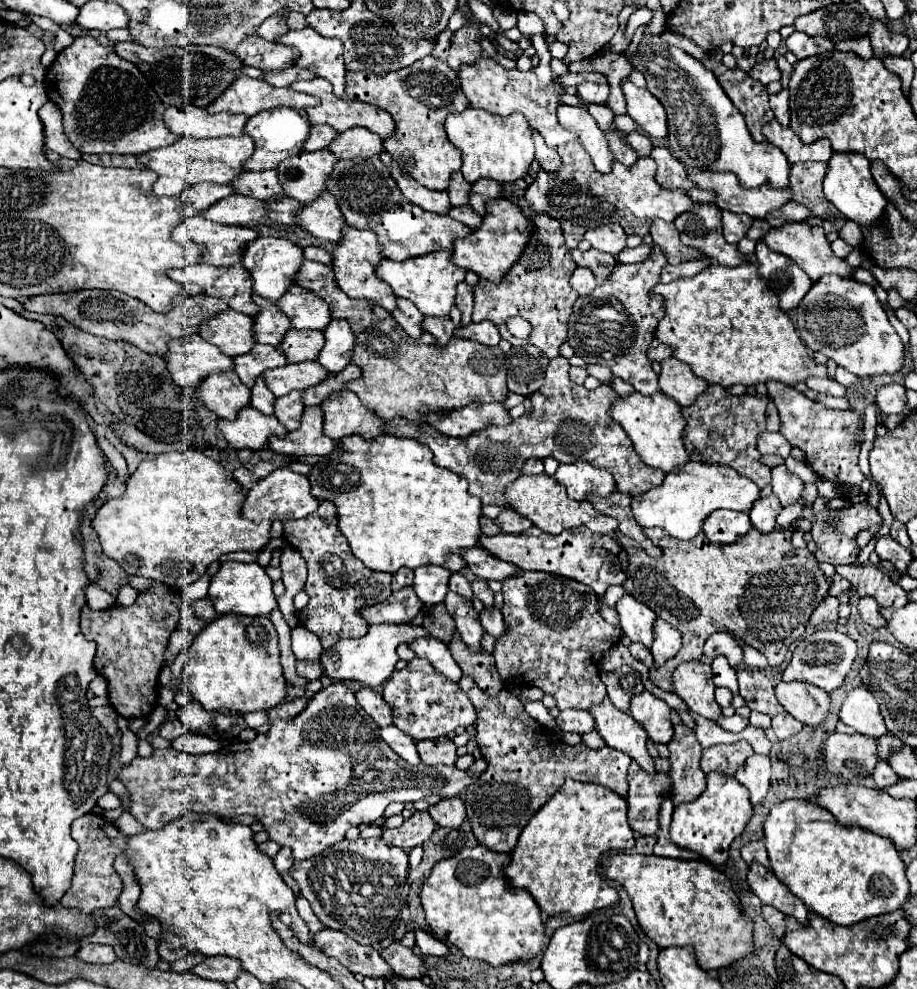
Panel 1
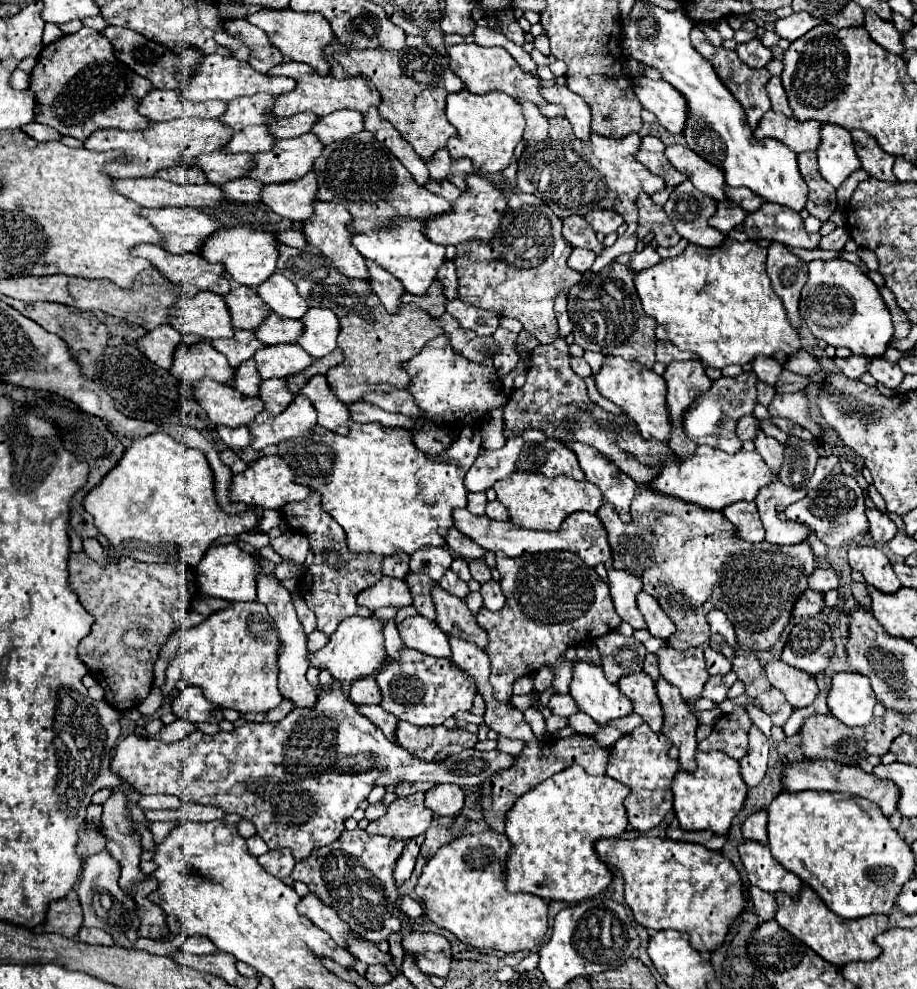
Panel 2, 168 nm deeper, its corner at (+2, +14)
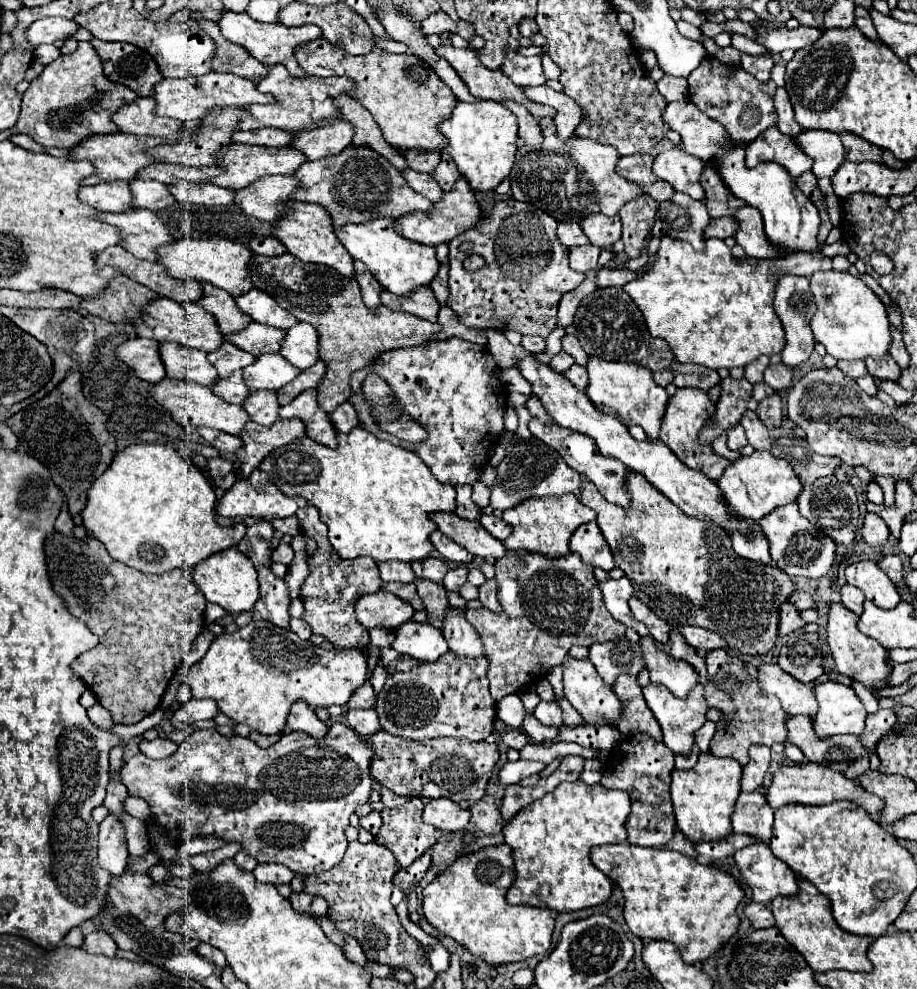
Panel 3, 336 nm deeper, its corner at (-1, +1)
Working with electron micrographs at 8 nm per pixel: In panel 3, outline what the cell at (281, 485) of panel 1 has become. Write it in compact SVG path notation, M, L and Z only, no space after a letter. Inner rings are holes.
M254 470L248 478L236 480L230 490L224 492L224 496L218 502L218 514L224 518L236 518L236 516L254 516L254 518L264 518L264 520L274 520L274 518L286 518L296 514L298 508L304 508L308 502L304 498L288 498L284 496L274 482L266 478L264 472Z

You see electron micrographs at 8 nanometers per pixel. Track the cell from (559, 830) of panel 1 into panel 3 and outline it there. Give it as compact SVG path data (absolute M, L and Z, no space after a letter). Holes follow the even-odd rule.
M562 782L544 798L524 806L510 822L504 824L502 832L506 844L512 848L512 858L516 864L516 880L512 882L506 902L508 904L528 904L538 908L550 908L556 912L574 912L582 908L592 908L606 902L612 894L612 882L592 866L588 854L596 844L620 844L626 840L624 822L630 814L630 798L624 790L608 790L602 784L588 786L584 782Z

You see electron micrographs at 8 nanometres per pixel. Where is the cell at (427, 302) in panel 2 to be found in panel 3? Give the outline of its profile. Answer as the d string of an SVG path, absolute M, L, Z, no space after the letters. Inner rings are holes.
M428 286L414 290L414 294L408 298L400 298L398 294L382 290L380 300L382 300L382 306L386 306L390 310L408 312L408 314L414 314L414 316L430 320L430 322L436 322L436 314L440 310L440 306L438 306L438 302L436 302L436 298Z

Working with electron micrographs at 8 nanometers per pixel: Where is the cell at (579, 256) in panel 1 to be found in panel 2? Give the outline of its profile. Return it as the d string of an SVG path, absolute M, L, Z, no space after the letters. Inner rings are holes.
M565 217L563 219L563 237L573 245L573 247L585 247L595 251L597 255L605 249L603 243L597 241L595 231L591 229L591 225L583 219L583 217Z

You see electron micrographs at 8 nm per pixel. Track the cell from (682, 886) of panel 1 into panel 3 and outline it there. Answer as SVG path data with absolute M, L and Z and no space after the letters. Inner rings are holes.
M628 842L612 846L594 846L590 850L590 860L598 870L602 870L614 884L620 886L624 894L624 920L630 932L644 942L648 940L668 940L680 948L684 962L696 964L718 952L728 938L738 930L740 918L736 914L738 904L744 898L744 890L736 878L714 866L704 866L694 858L666 848L642 848Z

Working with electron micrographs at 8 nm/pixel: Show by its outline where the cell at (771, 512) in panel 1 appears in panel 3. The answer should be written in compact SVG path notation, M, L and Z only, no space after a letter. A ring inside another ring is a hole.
M796 502L774 510L772 514L764 516L758 524L770 542L772 560L788 576L792 576L792 578L804 576L804 578L818 580L830 572L830 568L836 560L836 542L832 542L832 538L822 536L806 518L802 518Z

